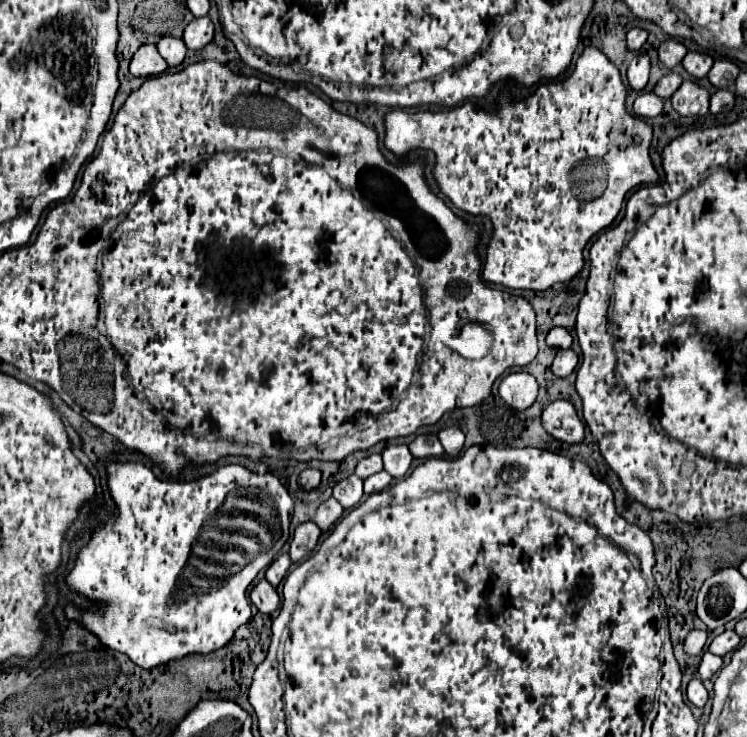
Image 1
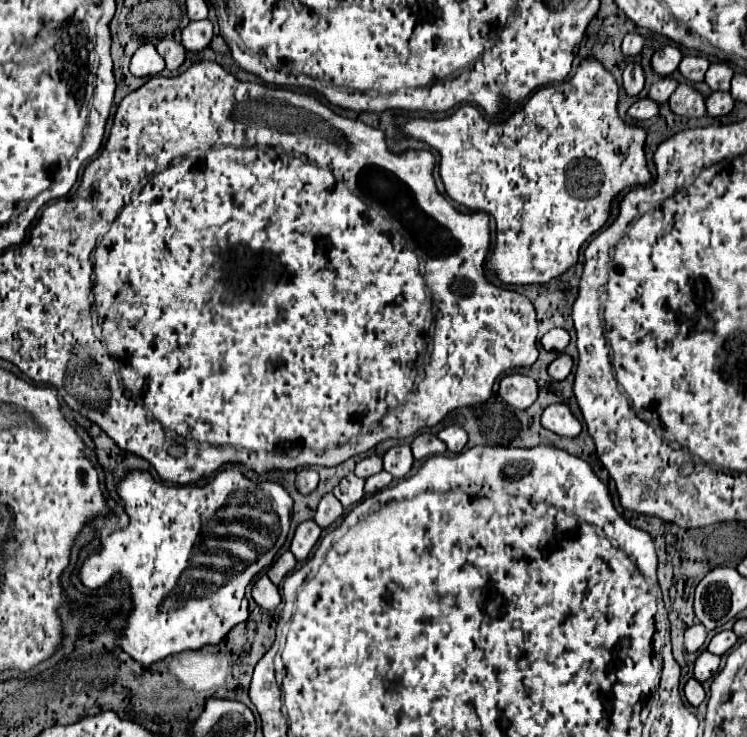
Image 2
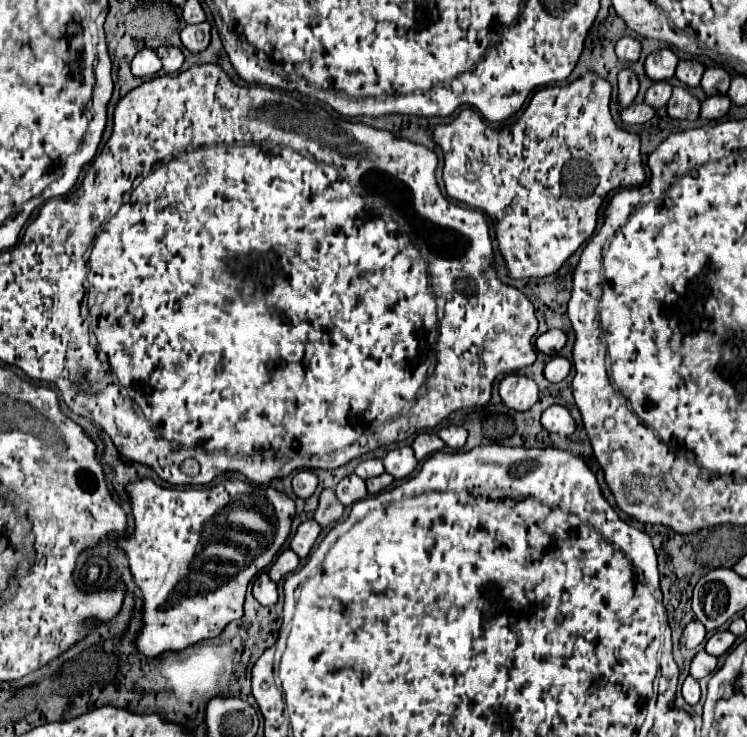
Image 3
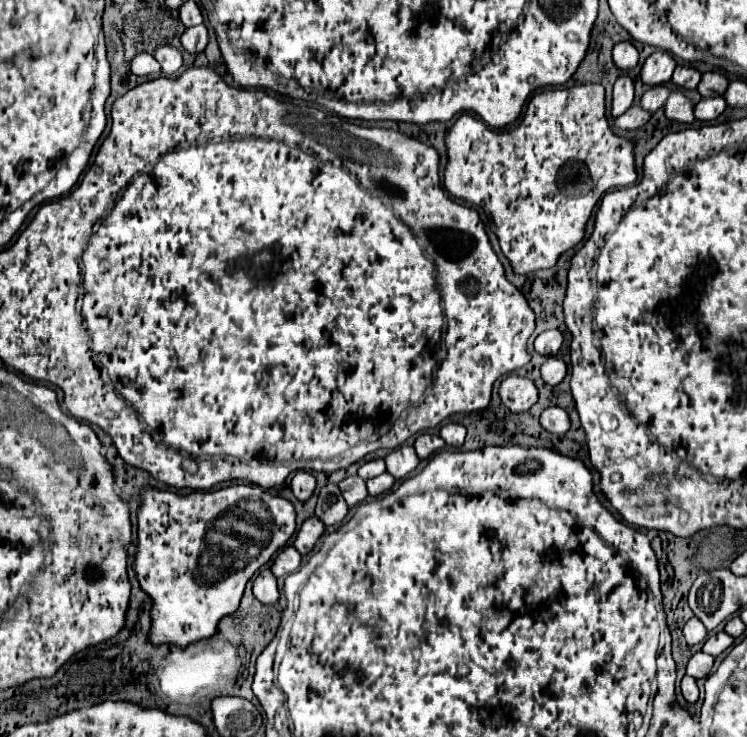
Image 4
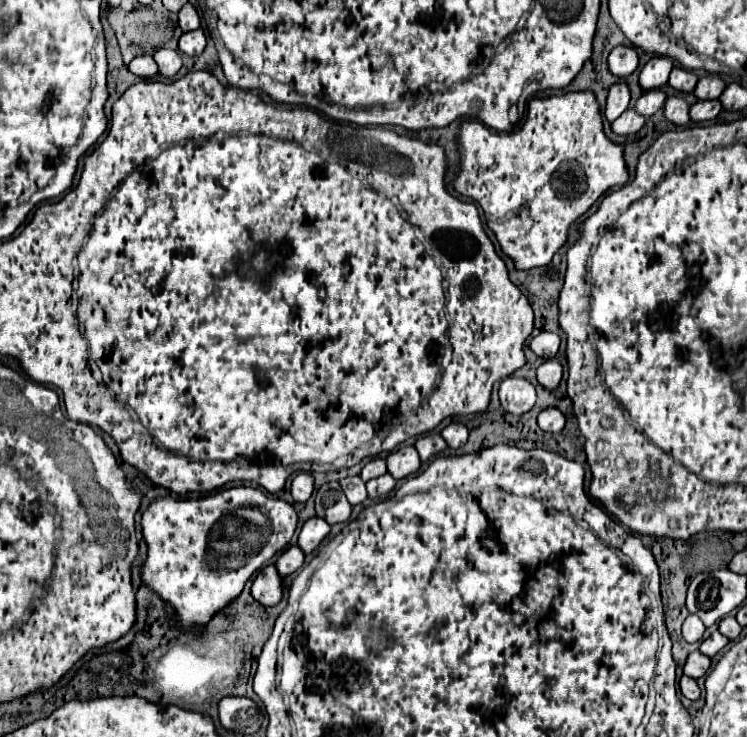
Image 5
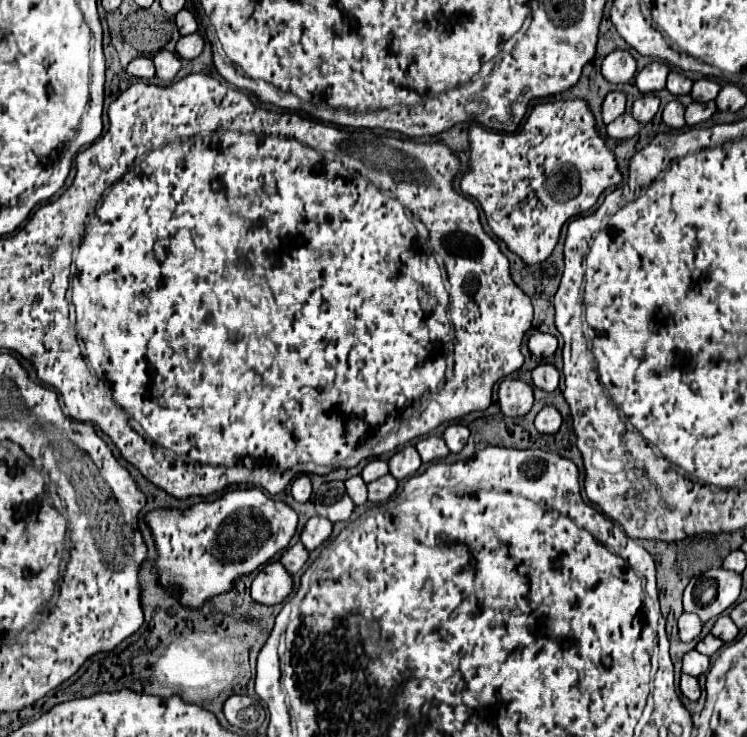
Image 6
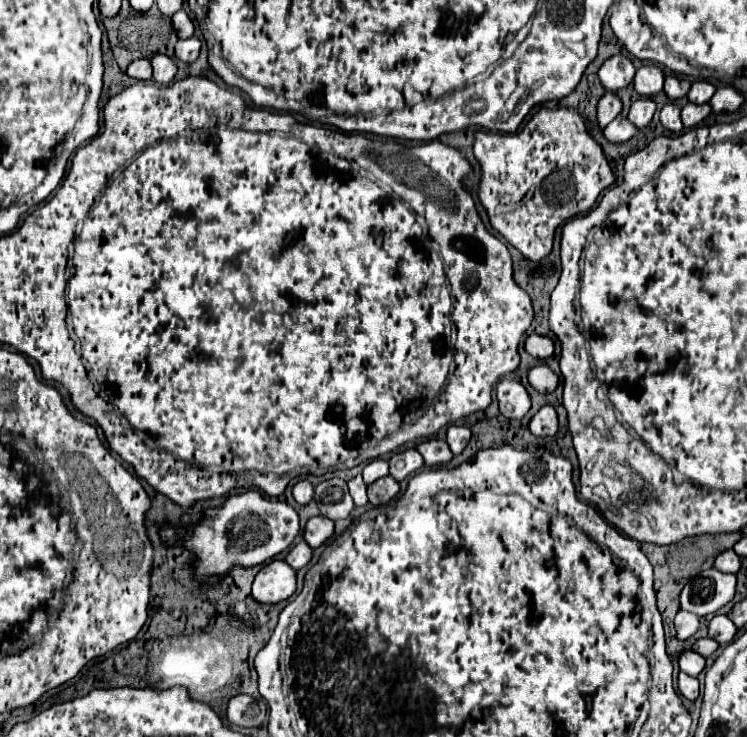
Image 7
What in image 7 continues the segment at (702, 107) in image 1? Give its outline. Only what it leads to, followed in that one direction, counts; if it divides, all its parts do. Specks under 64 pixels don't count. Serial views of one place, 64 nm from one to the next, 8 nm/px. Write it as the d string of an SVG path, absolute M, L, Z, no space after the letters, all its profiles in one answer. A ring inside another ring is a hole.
M666 104L660 110L660 124L670 132L680 132L684 128L680 122L680 108L674 104Z

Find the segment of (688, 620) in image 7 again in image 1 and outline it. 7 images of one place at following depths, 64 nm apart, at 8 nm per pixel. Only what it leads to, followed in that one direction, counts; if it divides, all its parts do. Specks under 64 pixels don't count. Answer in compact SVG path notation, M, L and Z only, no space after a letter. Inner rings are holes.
M692 630L684 640L684 652L690 656L696 656L704 650L704 644L708 640L708 634L704 630Z

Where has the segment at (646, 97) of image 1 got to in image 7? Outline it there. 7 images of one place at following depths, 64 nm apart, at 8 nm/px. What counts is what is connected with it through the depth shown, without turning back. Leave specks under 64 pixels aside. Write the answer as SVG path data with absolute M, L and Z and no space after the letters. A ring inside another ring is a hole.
M616 118L616 120L612 120L604 130L604 136L606 136L606 140L608 142L612 142L612 144L622 144L622 142L626 142L626 140L630 140L634 134L636 134L636 128L626 120L626 118Z

